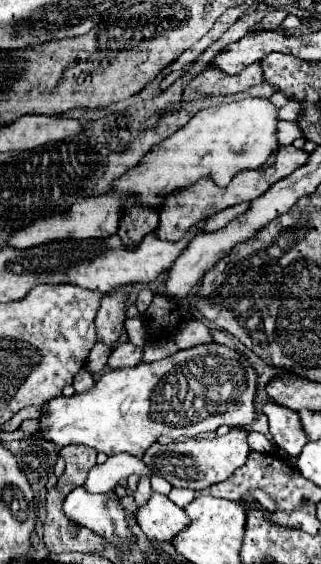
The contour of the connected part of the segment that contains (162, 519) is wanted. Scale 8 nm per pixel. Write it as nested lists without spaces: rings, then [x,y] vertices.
[[[151,494],[151,500],[139,508],[137,524],[149,540],[173,542],[179,530],[185,530],[191,522],[183,508],[173,504],[163,494]]]

